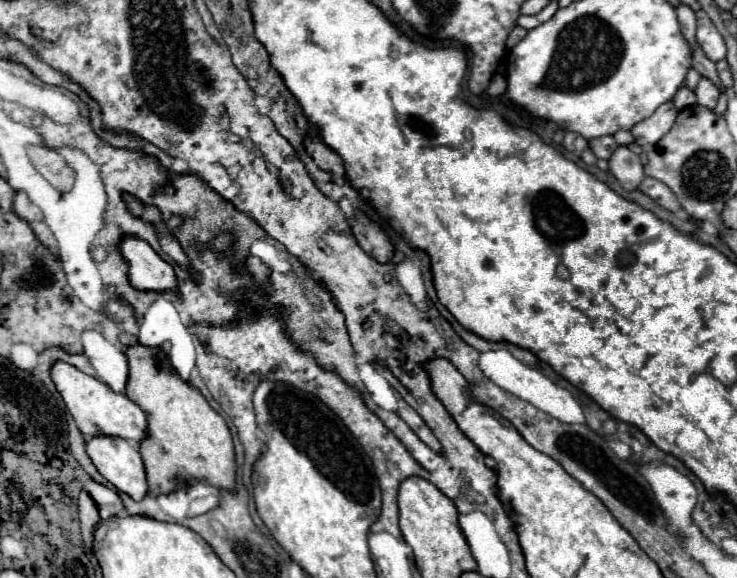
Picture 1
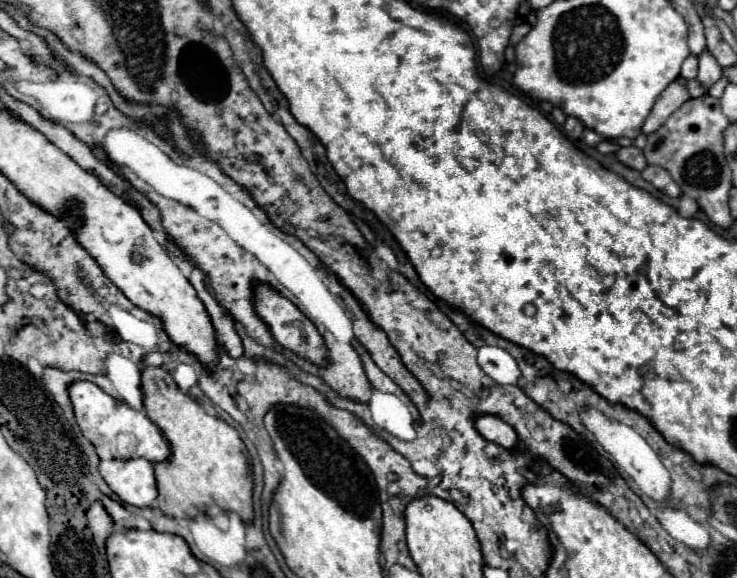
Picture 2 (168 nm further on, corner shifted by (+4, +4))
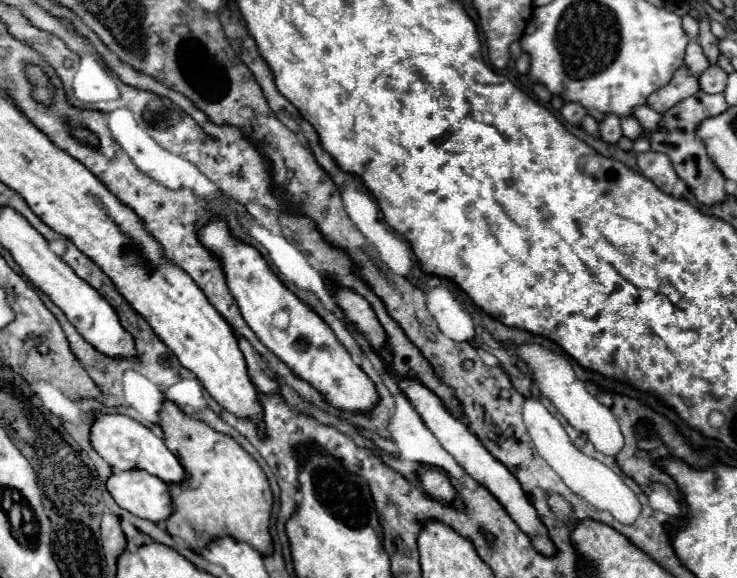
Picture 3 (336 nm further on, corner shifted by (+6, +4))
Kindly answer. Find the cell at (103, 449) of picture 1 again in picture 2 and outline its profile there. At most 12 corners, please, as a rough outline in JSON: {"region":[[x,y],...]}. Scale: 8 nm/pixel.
{"region":[[100,461],[108,487],[134,507],[156,499],[152,463]]}

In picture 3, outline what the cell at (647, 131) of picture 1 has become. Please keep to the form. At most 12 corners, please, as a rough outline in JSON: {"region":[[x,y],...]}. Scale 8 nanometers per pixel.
{"region":[[686,65],[648,97],[660,113],[700,91]]}

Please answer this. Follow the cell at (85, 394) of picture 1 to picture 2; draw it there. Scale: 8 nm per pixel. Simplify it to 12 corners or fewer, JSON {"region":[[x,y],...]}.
{"region":[[96,383],[68,395],[82,435],[100,459],[168,457],[144,411]]}

